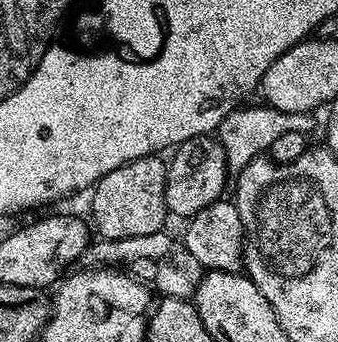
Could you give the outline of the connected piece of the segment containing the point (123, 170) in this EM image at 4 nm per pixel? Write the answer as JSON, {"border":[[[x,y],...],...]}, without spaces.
{"border":[[[161,157],[137,158],[104,176],[92,187],[90,214],[92,226],[103,239],[148,236],[165,227],[168,211],[166,208],[166,168]]]}

